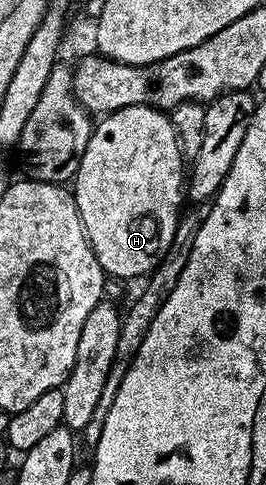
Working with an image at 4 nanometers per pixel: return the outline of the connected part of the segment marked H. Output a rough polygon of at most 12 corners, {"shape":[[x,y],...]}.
{"shape":[[169,114],[99,118],[73,188],[111,280],[149,276],[179,234]]}

